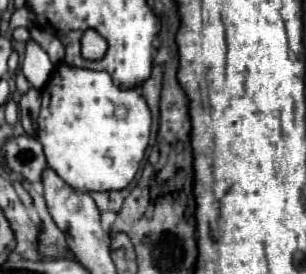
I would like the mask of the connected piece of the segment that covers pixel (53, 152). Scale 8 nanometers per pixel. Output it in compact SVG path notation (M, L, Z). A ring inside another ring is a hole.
M65 62L57 64L49 82L41 88L41 98L43 98L43 106L41 106L41 112L39 112L39 118L37 118L37 140L43 144L43 150L45 150L45 158L47 158L47 164L51 170L55 170L71 188L75 188L77 192L111 192L111 190L123 190L129 186L129 182L135 178L137 170L139 170L139 164L145 156L145 150L149 146L149 134L151 134L151 112L149 112L149 106L145 102L145 98L137 92L137 90L125 90L125 88L119 88L111 82L111 76L107 72L95 72L95 70L87 70L87 68L75 68L75 66L69 66ZM123 106L127 110L125 118L119 118L115 114L115 110Z

